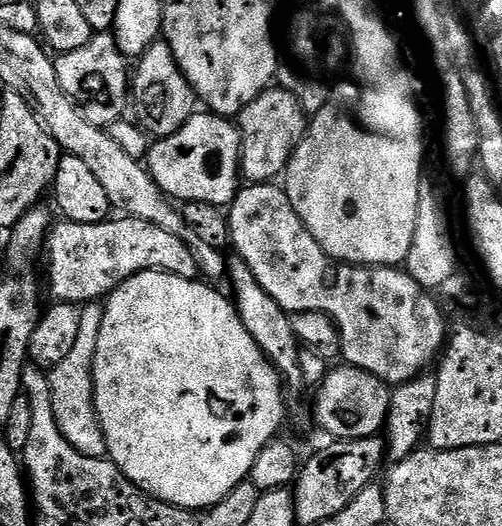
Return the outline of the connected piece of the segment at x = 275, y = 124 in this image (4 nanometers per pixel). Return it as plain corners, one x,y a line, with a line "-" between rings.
268,88
240,112
237,125
241,136
239,169
242,177
251,184
267,184
286,171
289,160
307,135
309,118
294,94
282,88

